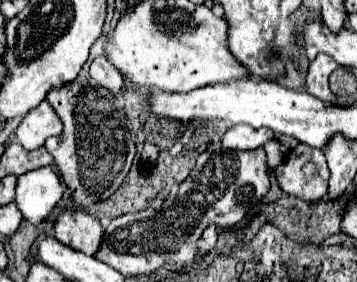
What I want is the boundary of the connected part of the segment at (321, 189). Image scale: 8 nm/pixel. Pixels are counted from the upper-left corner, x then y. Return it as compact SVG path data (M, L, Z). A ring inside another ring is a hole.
M299 144L277 166L279 188L305 202L317 202L319 198L323 198L327 194L327 180L329 180L329 172L321 164L323 164L321 150ZM309 162L315 166L315 172L311 178L307 178L303 174L303 166Z

